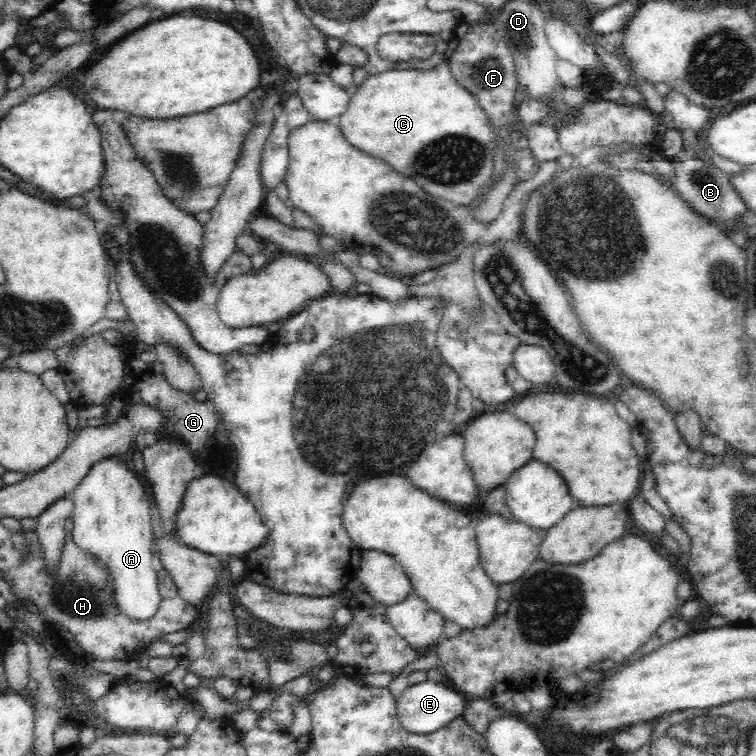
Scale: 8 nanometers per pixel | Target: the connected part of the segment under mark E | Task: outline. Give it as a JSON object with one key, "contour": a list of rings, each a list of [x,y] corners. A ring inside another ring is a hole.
{"contour":[[[429,679],[418,684],[408,684],[402,695],[396,699],[396,712],[401,725],[414,734],[430,734],[462,715],[464,709],[464,698],[459,691]]]}

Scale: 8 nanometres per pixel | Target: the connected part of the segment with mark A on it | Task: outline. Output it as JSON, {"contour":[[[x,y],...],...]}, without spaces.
{"contour":[[[129,456],[124,459],[100,459],[67,497],[73,500],[74,542],[108,569],[120,611],[128,619],[143,621],[160,608],[158,566],[153,553],[148,496],[142,482],[127,466]]]}

